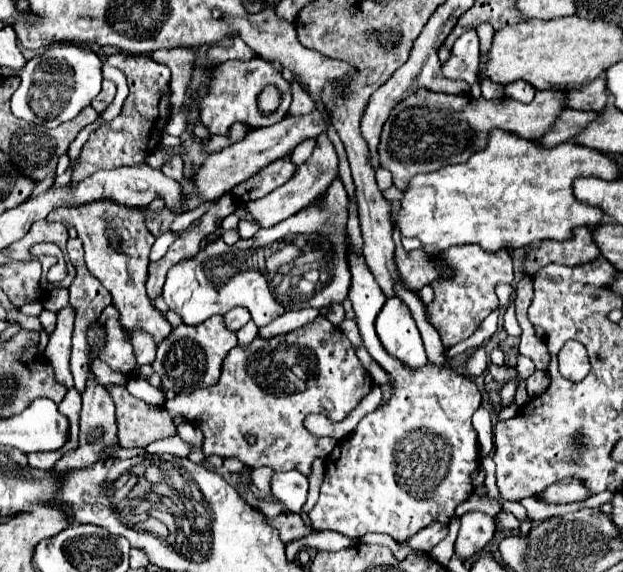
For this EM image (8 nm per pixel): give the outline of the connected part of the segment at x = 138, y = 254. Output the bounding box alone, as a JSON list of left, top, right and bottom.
[47,200,171,342]

